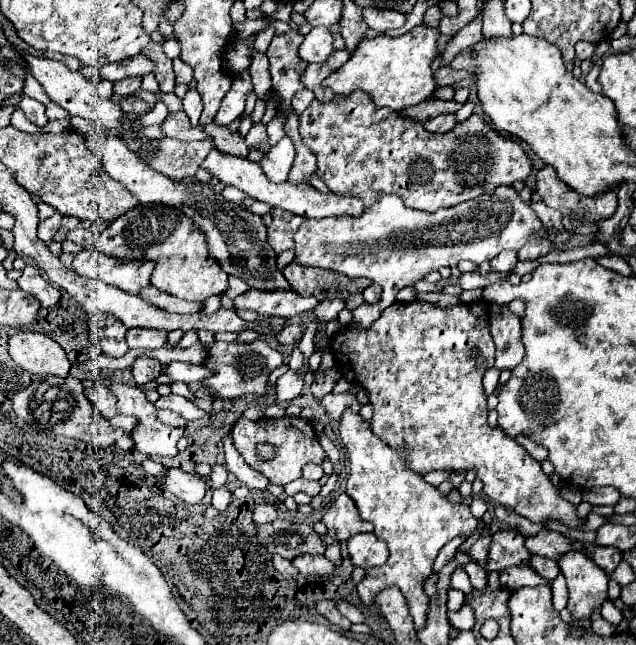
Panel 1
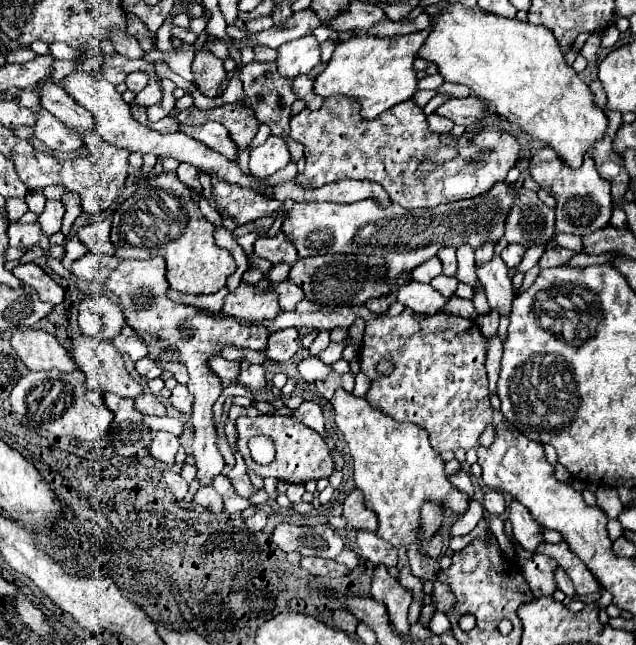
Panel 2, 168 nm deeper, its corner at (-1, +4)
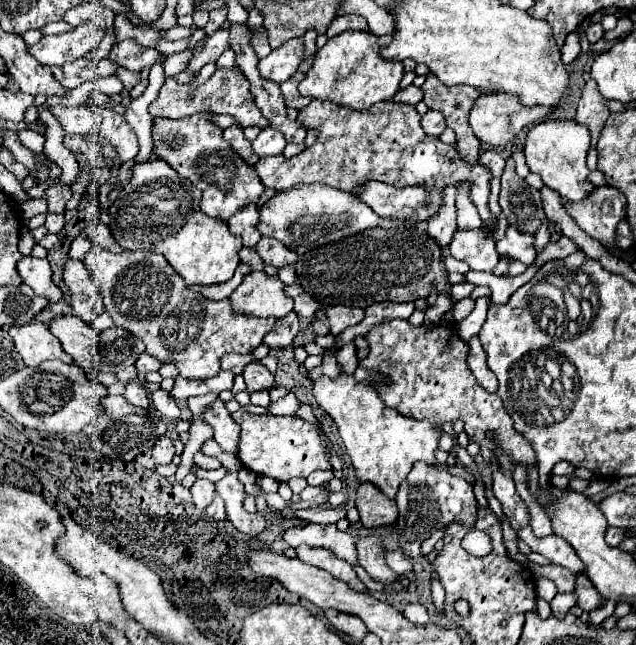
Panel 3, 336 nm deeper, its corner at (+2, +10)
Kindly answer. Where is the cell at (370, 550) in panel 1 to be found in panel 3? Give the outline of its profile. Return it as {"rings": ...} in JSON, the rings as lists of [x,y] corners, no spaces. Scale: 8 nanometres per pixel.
{"rings":[[[399,550],[387,552],[387,554],[385,554],[385,562],[387,562],[387,566],[389,566],[393,572],[397,572],[399,576],[411,572],[411,560],[409,560],[403,552],[399,552]]]}

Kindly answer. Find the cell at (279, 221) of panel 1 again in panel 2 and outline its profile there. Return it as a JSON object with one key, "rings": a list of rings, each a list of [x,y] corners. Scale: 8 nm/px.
{"rings":[[[278,232],[276,236],[262,236],[262,238],[258,238],[254,242],[252,250],[254,250],[256,256],[268,260],[270,264],[286,262],[286,264],[292,266],[298,260],[296,248],[292,248],[292,242],[288,242],[282,232]]]}

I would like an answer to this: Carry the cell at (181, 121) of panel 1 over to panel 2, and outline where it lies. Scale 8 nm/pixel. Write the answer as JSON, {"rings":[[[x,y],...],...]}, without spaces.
{"rings":[[[206,122],[202,126],[180,126],[180,130],[196,140],[200,140],[202,144],[206,144],[208,148],[224,154],[226,158],[236,158],[238,160],[238,154],[240,154],[240,148],[232,142],[228,130],[218,124],[218,122]]]}

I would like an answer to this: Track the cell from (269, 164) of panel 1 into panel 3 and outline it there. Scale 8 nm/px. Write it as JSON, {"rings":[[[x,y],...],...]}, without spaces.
{"rings":[[[265,126],[261,130],[261,134],[253,140],[253,152],[257,156],[277,156],[283,152],[285,148],[285,138],[283,134],[277,130],[277,128],[271,128],[271,126]]]}

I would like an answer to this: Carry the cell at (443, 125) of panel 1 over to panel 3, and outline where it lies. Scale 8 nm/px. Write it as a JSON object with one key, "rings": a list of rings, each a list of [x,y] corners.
{"rings":[[[429,110],[423,120],[421,120],[421,126],[427,134],[431,136],[439,136],[447,126],[445,126],[445,118],[441,116],[441,112],[435,112],[435,110]]]}

